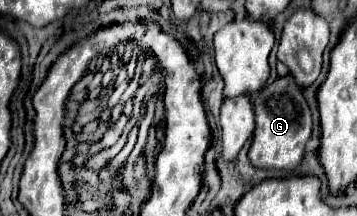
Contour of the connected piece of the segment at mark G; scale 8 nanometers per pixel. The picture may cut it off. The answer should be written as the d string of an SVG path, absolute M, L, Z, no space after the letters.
M291 75L265 85L255 103L255 133L249 149L249 159L261 169L295 169L305 153L305 143L311 137L311 111L301 87Z

